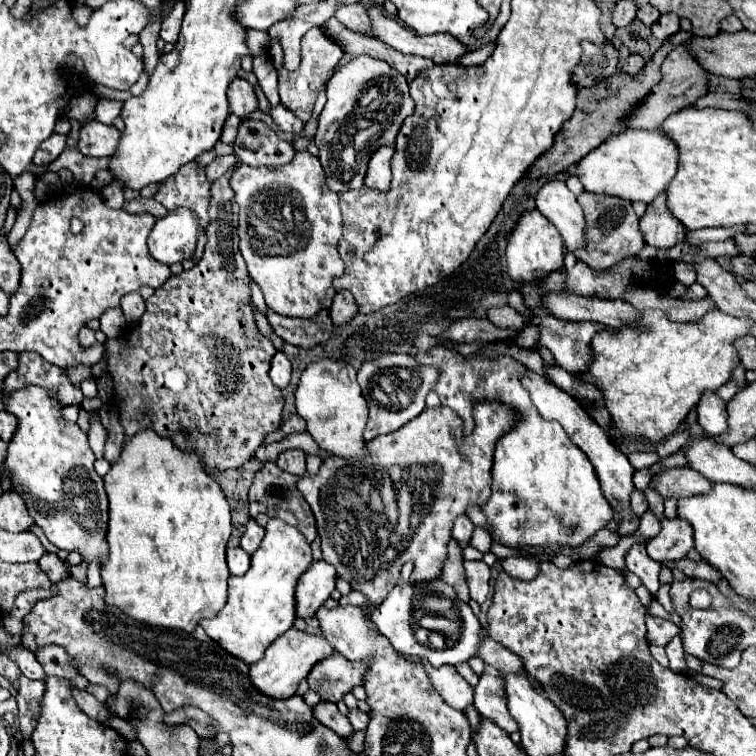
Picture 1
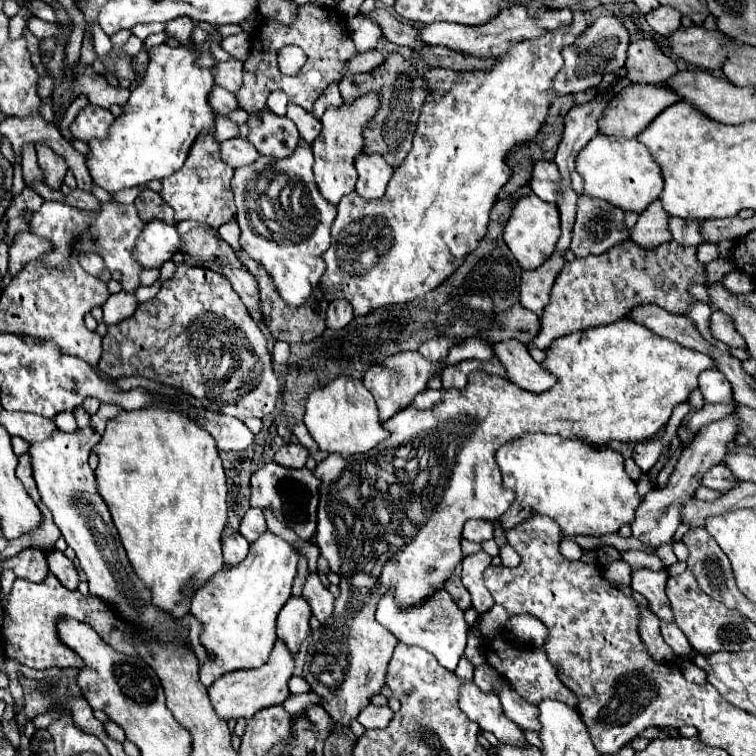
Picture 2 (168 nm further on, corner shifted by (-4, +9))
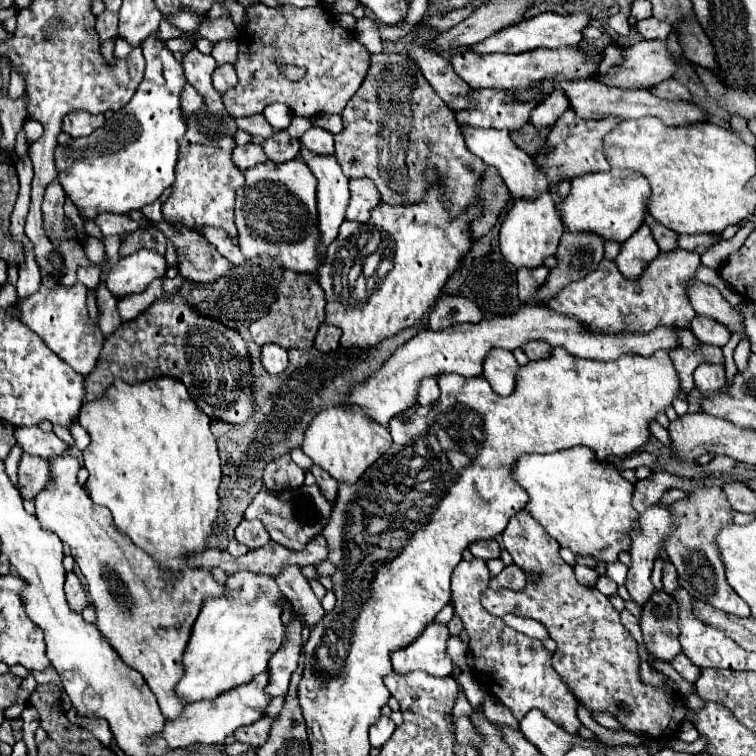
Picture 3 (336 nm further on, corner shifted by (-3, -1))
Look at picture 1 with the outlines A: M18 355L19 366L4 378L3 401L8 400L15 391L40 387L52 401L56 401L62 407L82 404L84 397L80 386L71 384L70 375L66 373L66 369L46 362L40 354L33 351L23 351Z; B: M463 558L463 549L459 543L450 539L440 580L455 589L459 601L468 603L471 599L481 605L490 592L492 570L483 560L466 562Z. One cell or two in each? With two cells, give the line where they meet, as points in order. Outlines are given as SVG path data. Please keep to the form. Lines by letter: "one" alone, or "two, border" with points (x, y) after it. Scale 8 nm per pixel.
A: one
B: two, border (464, 561), (463, 576), (470, 598)

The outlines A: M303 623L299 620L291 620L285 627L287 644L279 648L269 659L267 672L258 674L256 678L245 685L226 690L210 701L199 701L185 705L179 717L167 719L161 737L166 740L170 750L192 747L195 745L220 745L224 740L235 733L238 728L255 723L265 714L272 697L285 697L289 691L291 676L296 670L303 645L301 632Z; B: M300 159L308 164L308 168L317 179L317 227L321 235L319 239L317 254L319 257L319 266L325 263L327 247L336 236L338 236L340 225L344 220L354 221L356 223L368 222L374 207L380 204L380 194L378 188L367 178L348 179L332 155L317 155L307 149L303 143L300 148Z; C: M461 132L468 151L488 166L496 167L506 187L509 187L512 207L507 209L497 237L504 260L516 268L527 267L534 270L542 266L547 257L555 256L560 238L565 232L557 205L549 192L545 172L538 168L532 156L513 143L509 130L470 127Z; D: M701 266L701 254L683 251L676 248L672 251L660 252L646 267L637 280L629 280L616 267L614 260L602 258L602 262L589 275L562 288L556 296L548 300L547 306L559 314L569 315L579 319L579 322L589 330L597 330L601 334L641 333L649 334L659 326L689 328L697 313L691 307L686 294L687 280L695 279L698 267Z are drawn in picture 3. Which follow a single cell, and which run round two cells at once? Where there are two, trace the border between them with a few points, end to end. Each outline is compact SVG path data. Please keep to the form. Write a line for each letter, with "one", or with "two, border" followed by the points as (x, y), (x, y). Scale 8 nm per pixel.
A: two, border (267, 672), (268, 682), (264, 687), (264, 692), (270, 698)
B: two, border (349, 180), (349, 200), (345, 208), (345, 219)
C: two, border (548, 190), (537, 197), (515, 197), (512, 199)
D: one

